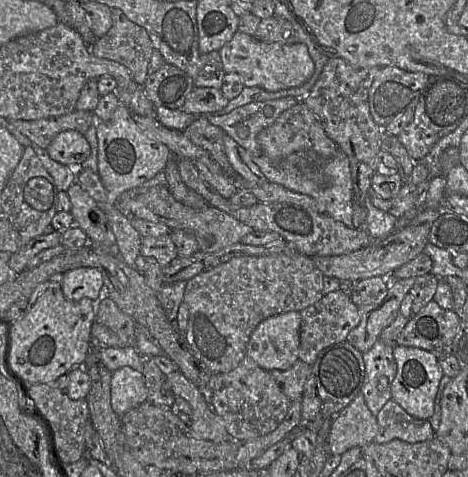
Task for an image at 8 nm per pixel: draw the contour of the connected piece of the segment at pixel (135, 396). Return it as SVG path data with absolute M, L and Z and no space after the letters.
M131 367L112 372L110 396L111 407L119 417L146 402L148 390L142 372Z

